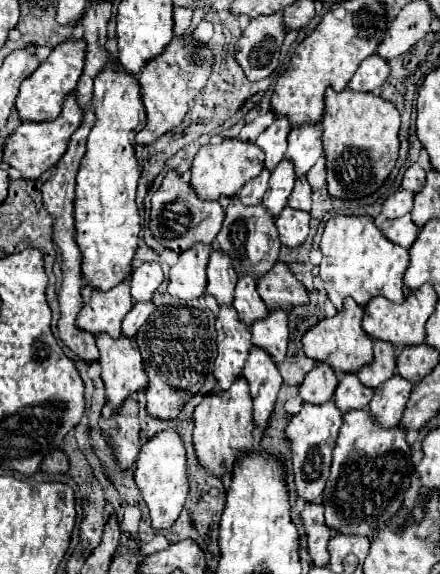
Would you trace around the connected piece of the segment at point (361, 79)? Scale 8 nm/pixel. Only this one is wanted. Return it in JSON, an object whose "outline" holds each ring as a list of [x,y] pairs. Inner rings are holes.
{"outline":[[[372,54],[368,56],[356,70],[356,74],[352,76],[352,80],[348,82],[348,90],[352,92],[378,92],[380,86],[386,82],[390,74],[390,66],[386,60],[380,60],[380,56]]]}

